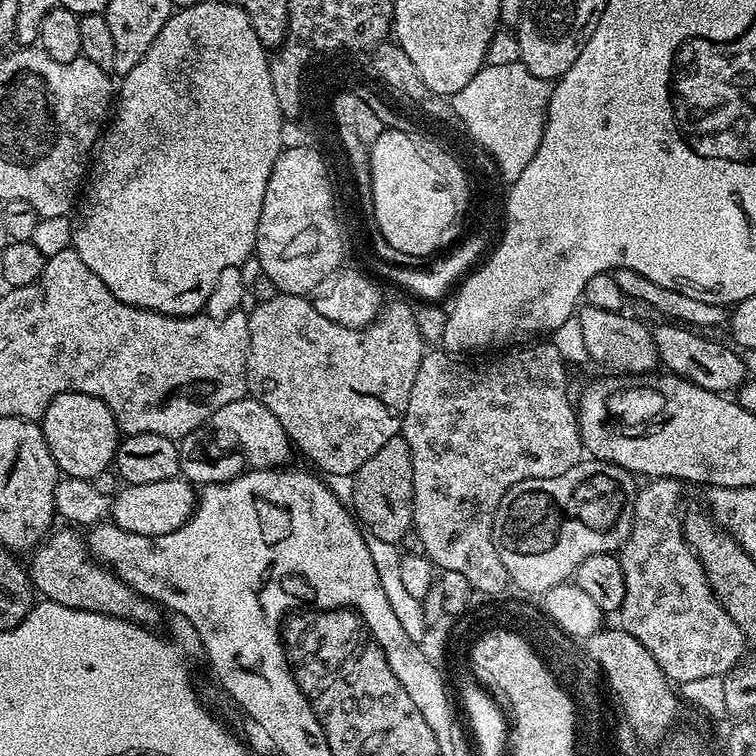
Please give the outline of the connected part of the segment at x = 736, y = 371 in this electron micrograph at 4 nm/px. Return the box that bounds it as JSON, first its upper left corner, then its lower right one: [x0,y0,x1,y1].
[651,322,746,394]

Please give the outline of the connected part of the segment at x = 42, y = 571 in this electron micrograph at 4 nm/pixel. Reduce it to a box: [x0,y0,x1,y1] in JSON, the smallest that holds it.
[30,530,161,630]

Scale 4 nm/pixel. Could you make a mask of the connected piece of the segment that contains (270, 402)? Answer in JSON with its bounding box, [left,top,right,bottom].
[248,294,426,477]

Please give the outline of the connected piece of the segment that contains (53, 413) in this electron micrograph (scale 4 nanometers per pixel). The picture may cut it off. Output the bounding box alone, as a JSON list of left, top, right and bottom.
[42,392,122,480]

